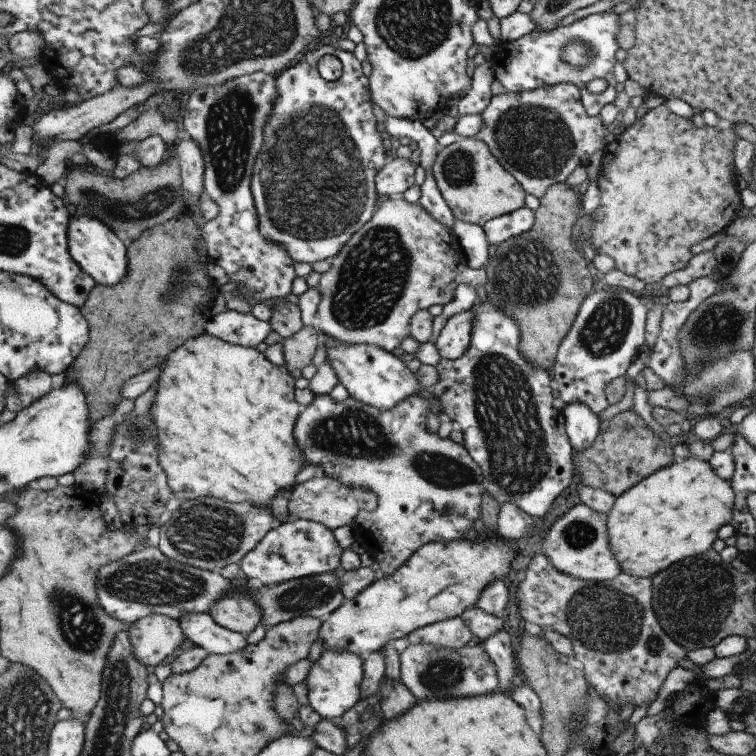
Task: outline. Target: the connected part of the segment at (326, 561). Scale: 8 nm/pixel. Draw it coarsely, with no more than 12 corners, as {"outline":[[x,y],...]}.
{"outline":[[287,520],[239,564],[265,586],[335,572],[325,524]]}

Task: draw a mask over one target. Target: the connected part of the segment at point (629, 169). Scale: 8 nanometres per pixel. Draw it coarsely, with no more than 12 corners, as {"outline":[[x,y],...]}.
{"outline":[[636,118],[573,232],[644,284],[742,207],[737,135]]}

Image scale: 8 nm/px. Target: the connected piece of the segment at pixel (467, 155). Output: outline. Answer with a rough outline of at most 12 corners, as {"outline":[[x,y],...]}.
{"outline":[[458,136],[433,175],[456,222],[525,207],[491,148]]}

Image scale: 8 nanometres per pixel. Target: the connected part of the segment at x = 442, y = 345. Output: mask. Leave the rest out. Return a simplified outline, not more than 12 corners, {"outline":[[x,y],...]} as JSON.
{"outline":[[475,311],[450,317],[436,338],[442,359],[469,350]]}

